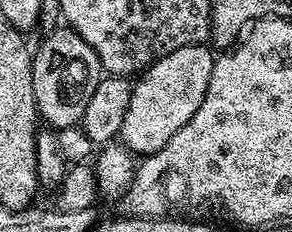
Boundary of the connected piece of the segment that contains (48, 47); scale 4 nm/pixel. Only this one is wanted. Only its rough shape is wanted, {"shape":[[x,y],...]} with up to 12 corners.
{"shape":[[61,28],[33,51],[39,115],[81,123],[101,84],[98,54]]}

